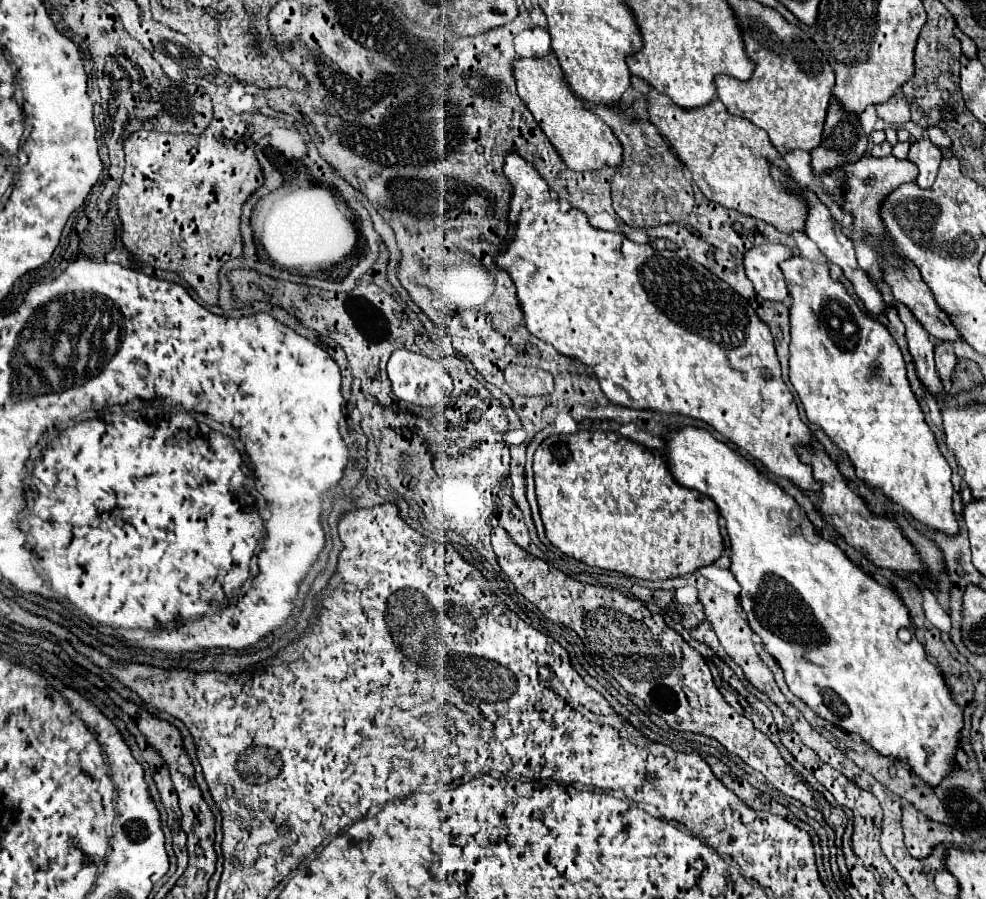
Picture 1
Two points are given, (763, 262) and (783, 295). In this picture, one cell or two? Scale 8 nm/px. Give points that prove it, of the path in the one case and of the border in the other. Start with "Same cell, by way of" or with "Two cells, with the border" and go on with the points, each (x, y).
Same cell, by way of (772, 290)

